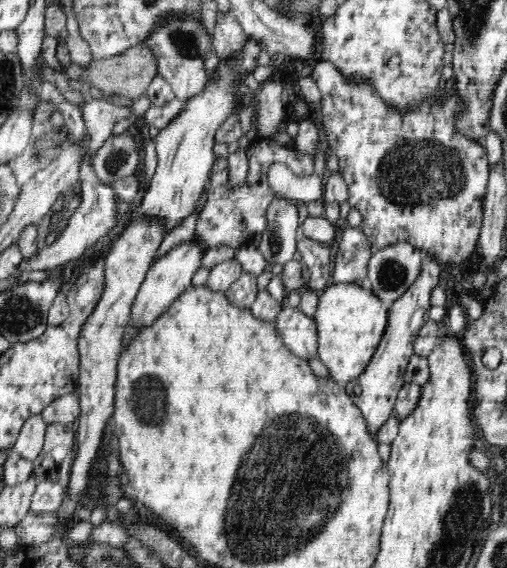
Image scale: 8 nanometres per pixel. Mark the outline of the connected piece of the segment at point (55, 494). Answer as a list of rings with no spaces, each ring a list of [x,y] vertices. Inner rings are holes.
[[[38,479],[31,497],[30,510],[37,514],[55,513],[67,496],[67,486],[60,481]]]

